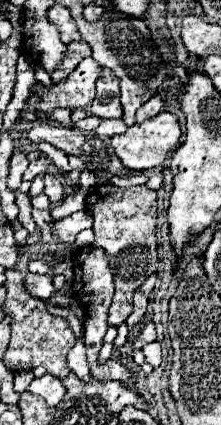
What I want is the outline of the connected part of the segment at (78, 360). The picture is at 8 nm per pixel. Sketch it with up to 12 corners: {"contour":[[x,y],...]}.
{"contour":[[78,338],[68,366],[82,382],[92,382],[86,348]]}

